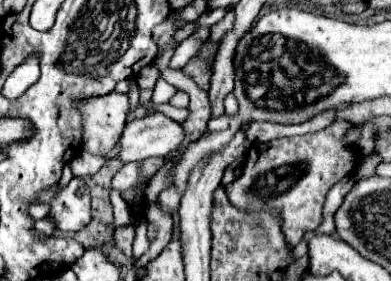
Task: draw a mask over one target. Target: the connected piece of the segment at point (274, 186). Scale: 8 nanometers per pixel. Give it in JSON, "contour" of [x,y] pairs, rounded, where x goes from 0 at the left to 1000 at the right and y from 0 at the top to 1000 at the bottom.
{"contour":[[[859,427],[818,470],[650,512],[629,548],[619,626],[578,662],[588,719],[619,747],[721,747],[721,826],[737,868],[757,875],[788,819],[818,804],[824,733],[839,676],[880,626],[900,619],[916,584],[916,534],[905,541],[900,520],[880,505],[880,484],[895,456],[895,434]]]}

